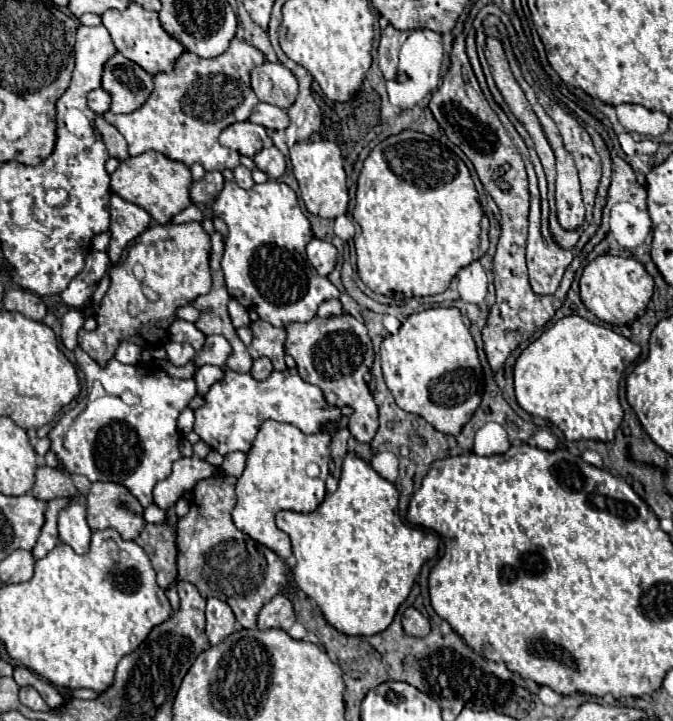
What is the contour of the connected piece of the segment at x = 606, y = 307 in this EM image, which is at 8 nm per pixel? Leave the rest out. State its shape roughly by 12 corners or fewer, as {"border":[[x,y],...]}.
{"border":[[599,255],[581,301],[609,325],[639,319],[653,277],[635,257]]}

